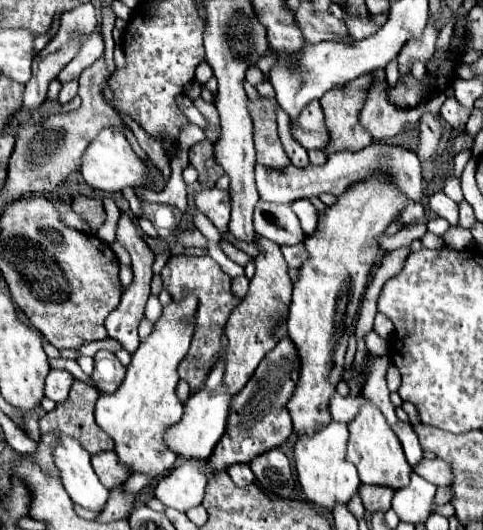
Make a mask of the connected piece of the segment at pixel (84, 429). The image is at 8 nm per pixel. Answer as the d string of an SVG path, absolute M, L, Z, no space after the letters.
M75 380L73 386L71 386L69 398L67 398L65 402L57 404L55 410L51 410L51 412L47 412L47 414L41 416L39 422L41 422L41 432L43 432L43 436L41 436L41 440L39 440L37 450L35 450L33 454L25 454L25 458L31 458L37 466L41 466L43 474L49 474L49 476L53 476L53 478L59 478L59 470L57 470L57 466L55 466L55 462L53 462L53 446L51 446L51 442L55 440L55 436L65 434L65 436L77 440L91 456L97 454L97 452L103 452L103 450L113 450L111 438L109 438L107 434L103 434L103 430L99 430L99 426L97 426L97 422L95 422L95 416L93 416L97 398L99 398L99 390L97 390L93 384L85 384L85 382L81 382L81 380Z

